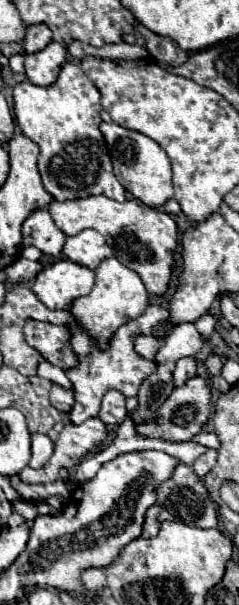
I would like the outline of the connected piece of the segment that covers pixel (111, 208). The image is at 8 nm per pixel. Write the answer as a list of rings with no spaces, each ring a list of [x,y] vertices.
[[[105,195],[73,199],[63,203],[53,201],[49,205],[49,213],[55,225],[65,235],[75,235],[83,229],[95,229],[103,237],[107,237],[111,249],[115,249],[113,257],[141,277],[149,295],[163,295],[167,291],[175,263],[173,255],[179,247],[177,223],[171,219],[169,213],[151,209],[138,199],[127,199],[119,203]]]

